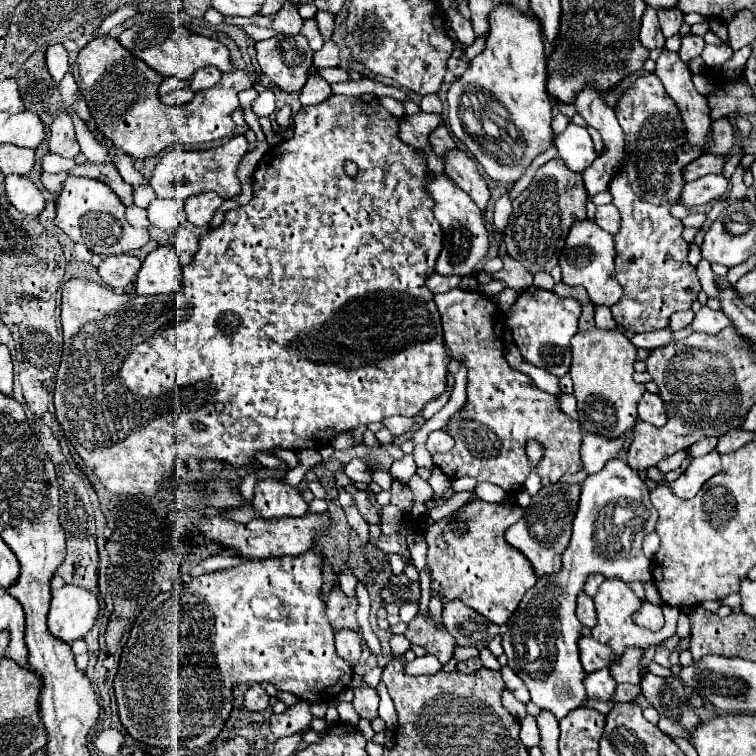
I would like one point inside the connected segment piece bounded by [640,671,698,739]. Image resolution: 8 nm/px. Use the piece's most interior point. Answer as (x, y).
(666, 694)

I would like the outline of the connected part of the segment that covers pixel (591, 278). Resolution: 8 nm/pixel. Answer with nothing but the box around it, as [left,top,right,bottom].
[558,219,622,307]

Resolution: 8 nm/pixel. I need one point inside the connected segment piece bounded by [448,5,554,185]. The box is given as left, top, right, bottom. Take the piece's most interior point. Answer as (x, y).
(512, 68)

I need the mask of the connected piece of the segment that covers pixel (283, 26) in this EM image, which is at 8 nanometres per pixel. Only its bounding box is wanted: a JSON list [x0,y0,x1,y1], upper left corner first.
[252,3,302,35]

